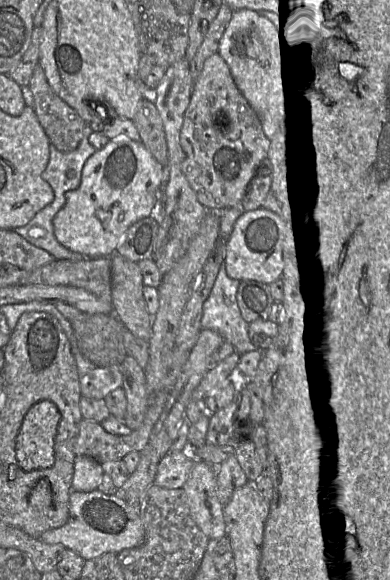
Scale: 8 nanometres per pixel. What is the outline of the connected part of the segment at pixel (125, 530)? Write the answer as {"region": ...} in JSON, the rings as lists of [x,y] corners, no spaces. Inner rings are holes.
{"region":[[[98,489],[72,491],[68,521],[61,527],[43,532],[39,539],[48,544],[62,544],[87,561],[105,553],[119,554],[124,549],[139,547],[145,540],[145,530],[139,511],[126,503],[120,491],[116,495],[106,495]]]}

